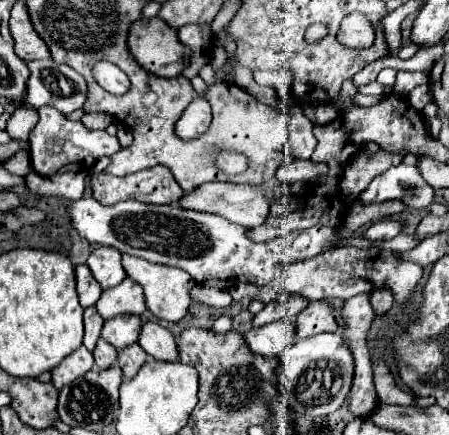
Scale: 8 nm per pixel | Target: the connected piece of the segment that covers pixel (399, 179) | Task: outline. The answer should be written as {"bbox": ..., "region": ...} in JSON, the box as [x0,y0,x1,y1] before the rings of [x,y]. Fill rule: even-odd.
{"bbox":[357,164,433,210],"region":[[[399,164],[379,174],[357,200],[361,204],[373,204],[393,198],[401,198],[413,210],[423,210],[433,200],[433,188],[421,178],[415,166]]]}

